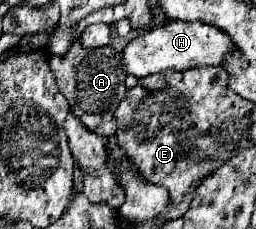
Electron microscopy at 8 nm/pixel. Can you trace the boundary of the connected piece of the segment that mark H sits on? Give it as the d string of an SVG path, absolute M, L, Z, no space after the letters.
M169 20L163 26L157 26L137 38L133 38L123 48L123 70L137 78L147 74L159 74L163 70L175 68L185 70L191 66L219 66L223 56L231 50L231 40L221 30L203 24L203 22L183 22L183 20Z

